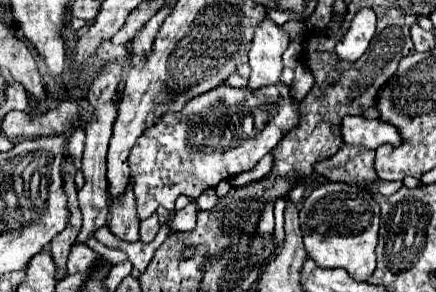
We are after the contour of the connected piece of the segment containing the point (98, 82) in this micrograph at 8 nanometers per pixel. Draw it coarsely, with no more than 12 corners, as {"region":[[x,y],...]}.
{"region":[[105,64],[87,100],[81,158],[85,186],[75,244],[107,222],[107,148],[117,108],[121,64]]}

